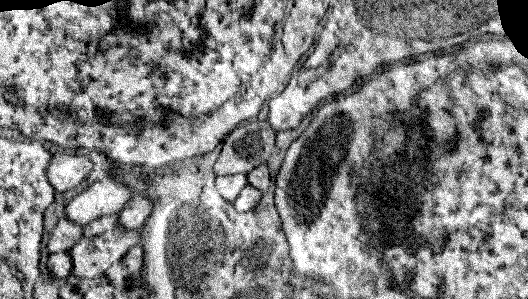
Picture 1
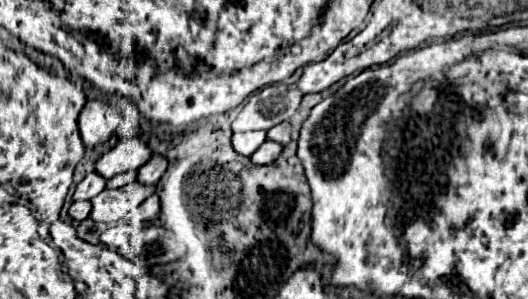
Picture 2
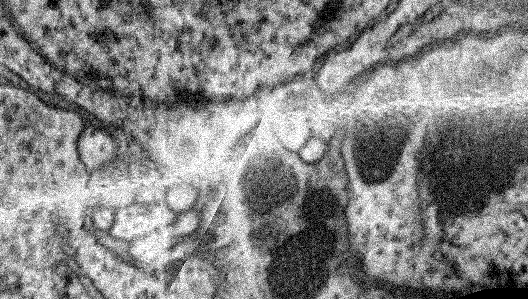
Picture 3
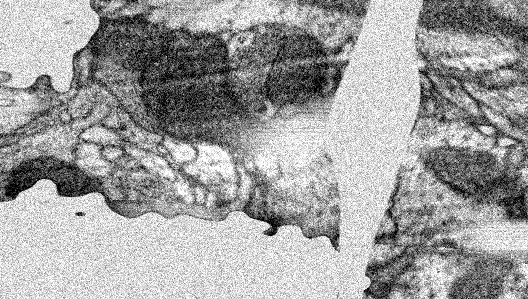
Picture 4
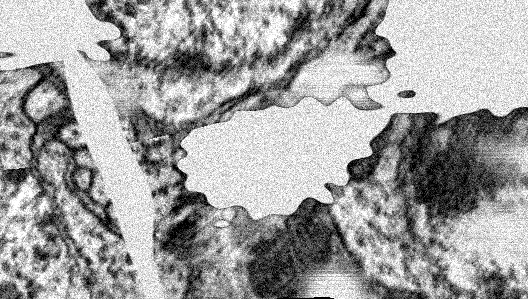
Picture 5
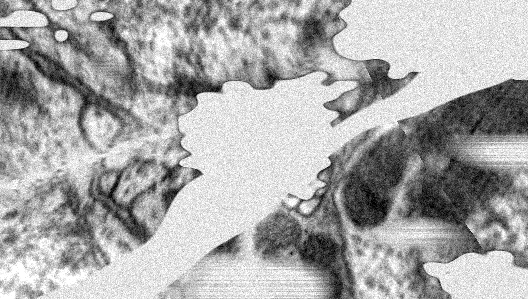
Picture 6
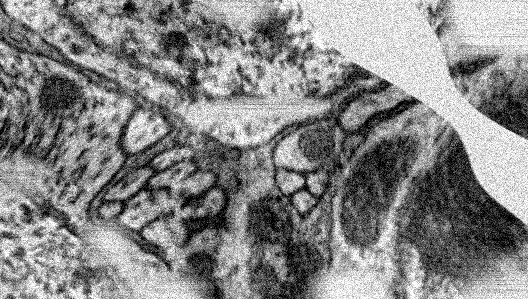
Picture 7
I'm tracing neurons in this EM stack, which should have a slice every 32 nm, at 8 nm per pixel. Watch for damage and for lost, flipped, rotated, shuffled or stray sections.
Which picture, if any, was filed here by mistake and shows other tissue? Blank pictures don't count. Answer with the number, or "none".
4

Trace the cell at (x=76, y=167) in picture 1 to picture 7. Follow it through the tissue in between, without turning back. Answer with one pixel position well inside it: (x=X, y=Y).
(x=145, y=131)

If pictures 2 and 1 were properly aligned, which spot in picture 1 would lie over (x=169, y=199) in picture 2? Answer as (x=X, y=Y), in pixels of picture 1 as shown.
(x=154, y=250)

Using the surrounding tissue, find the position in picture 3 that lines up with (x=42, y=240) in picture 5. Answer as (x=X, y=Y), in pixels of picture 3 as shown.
(x=59, y=281)

